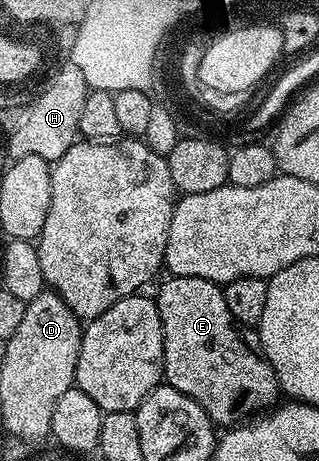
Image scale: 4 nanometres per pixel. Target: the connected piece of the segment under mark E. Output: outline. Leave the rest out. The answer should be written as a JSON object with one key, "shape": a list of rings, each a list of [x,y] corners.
{"shape":[[[173,275],[165,280],[160,292],[155,292],[154,295],[164,338],[163,382],[178,389],[178,393],[186,393],[186,397],[198,401],[198,405],[206,409],[213,424],[224,429],[269,410],[281,398],[280,382],[276,380],[276,374],[267,357],[254,346],[253,336],[251,339],[248,336],[251,334],[241,327],[230,313],[223,286],[206,281],[202,277]]]}

